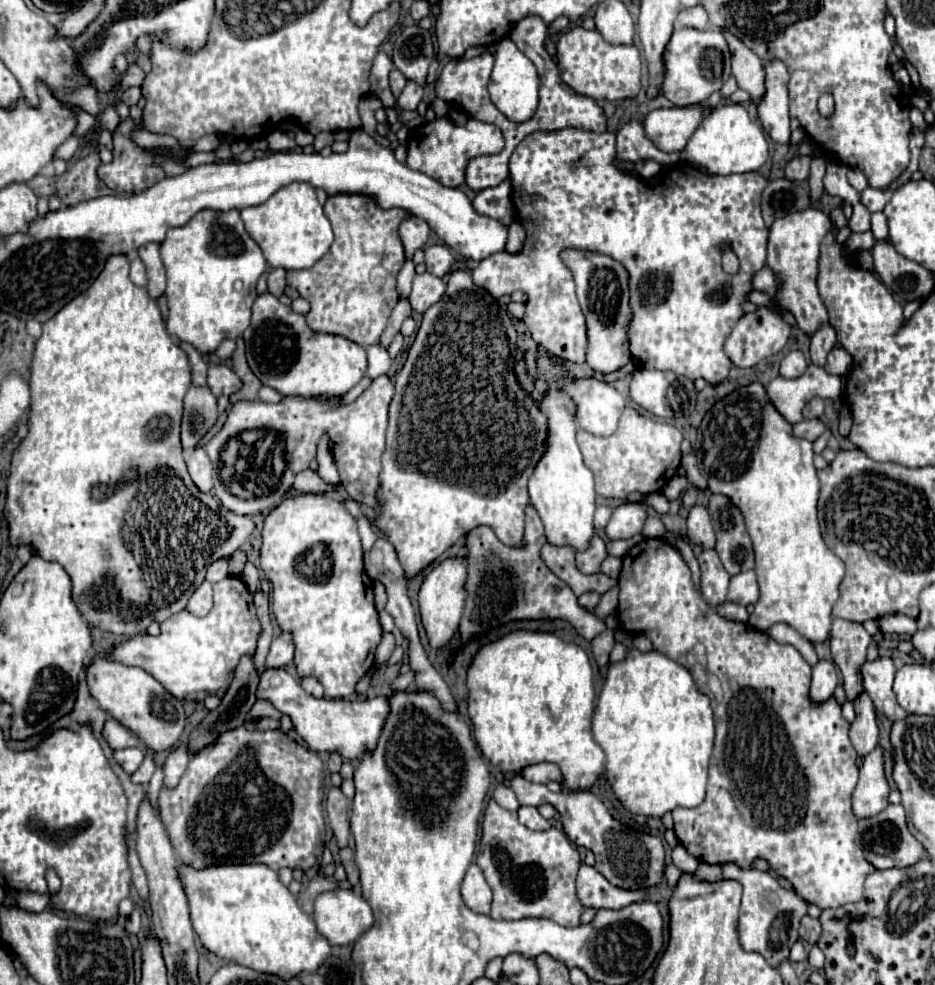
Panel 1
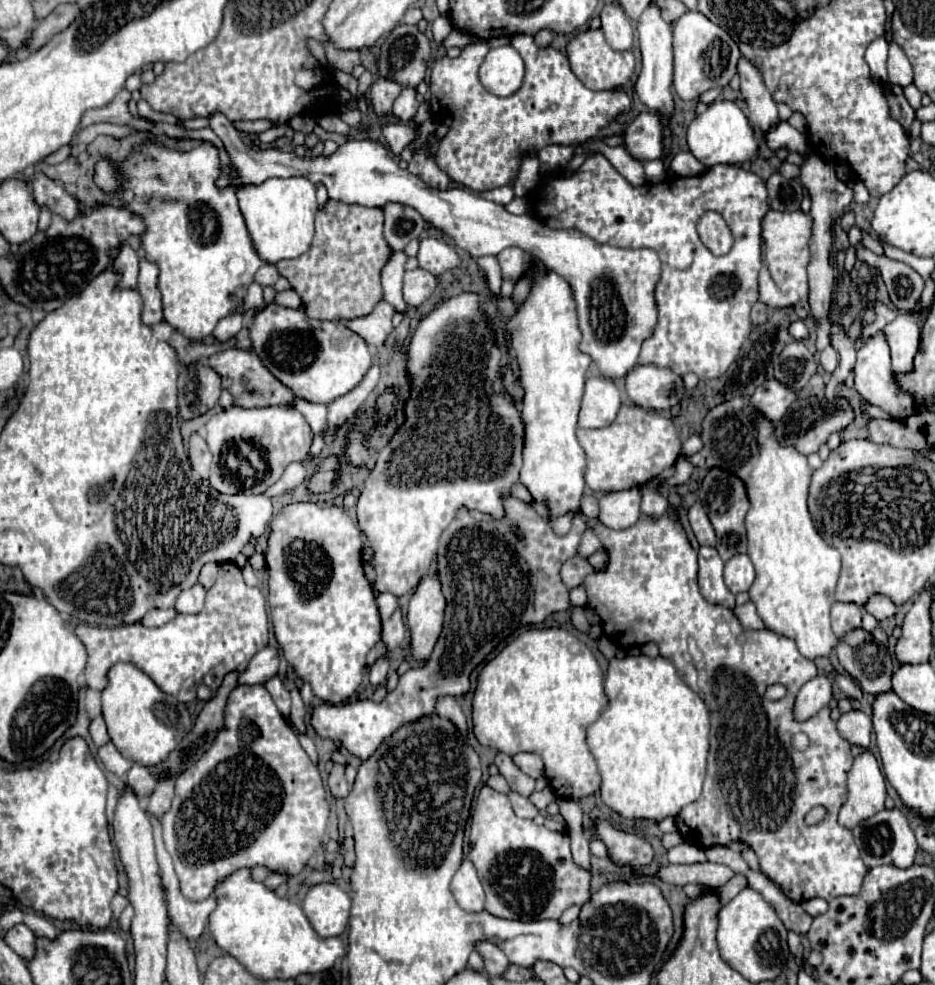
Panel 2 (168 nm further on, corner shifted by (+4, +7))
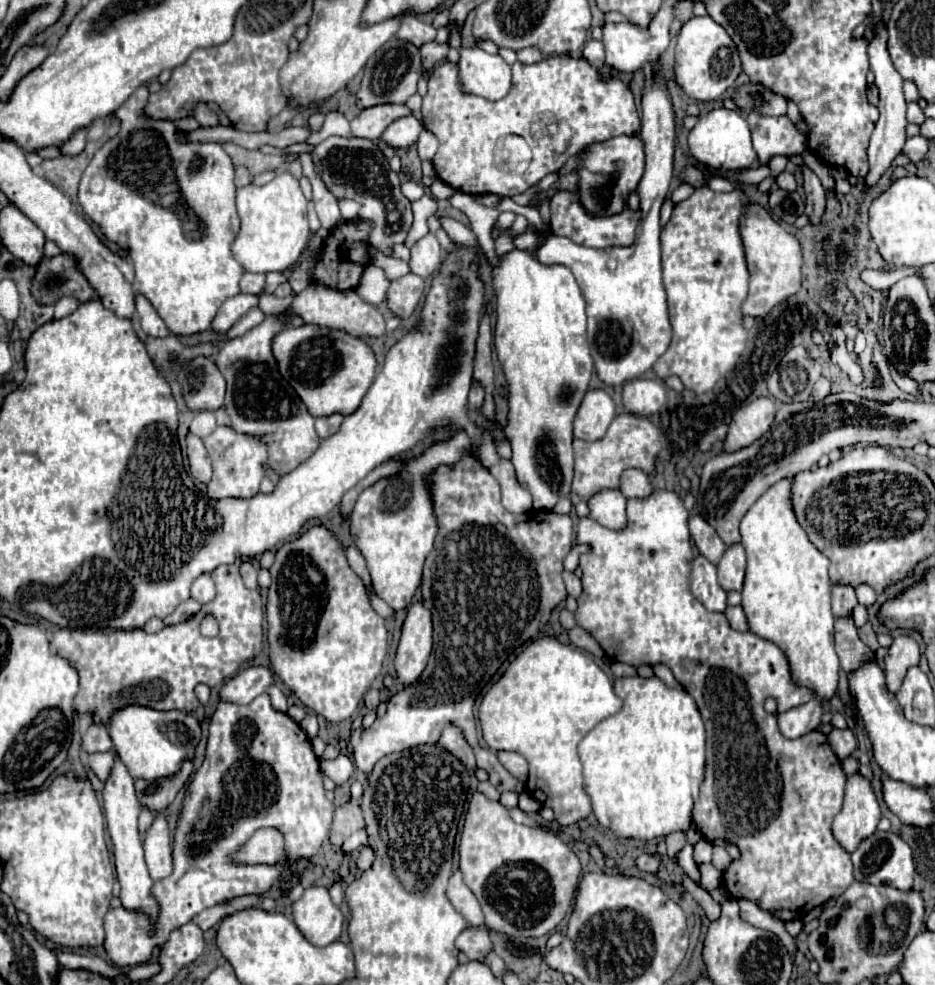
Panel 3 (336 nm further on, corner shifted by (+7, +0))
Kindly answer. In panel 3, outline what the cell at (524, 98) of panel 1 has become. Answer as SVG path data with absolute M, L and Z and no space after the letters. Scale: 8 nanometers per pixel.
M454 20L446 24L446 30L448 44L460 50L458 66L464 92L482 96L486 100L502 100L512 86L510 66L498 54L488 54L480 48L460 48L458 24Z

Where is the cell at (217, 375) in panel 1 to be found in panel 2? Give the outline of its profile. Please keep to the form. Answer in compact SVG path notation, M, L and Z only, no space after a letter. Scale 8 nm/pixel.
M237 347L223 349L209 357L209 365L221 375L223 387L233 395L239 407L245 407L245 409L277 407L277 405L293 407L293 403L297 401L297 395L291 389L287 389L287 385L283 385L279 379L273 377L273 373L263 365L263 361L255 357L253 349L237 349Z

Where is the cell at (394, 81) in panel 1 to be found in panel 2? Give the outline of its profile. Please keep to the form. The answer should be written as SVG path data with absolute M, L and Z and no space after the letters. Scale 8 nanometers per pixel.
M375 79L369 89L369 95L367 95L373 113L379 117L389 115L393 101L395 101L395 97L399 97L399 93L401 93L399 83L389 81L389 79Z

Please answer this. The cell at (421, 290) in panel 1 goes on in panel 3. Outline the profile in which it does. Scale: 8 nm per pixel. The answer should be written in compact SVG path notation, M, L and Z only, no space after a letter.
M406 274L390 284L388 290L388 308L398 316L398 318L408 318L416 310L420 298L424 296L426 284L424 278L416 274Z

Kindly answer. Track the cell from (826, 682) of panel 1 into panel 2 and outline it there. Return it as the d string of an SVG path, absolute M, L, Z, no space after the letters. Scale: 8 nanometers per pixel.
M817 675L807 681L795 697L795 721L807 721L819 713L819 709L827 707L831 701L831 683L825 675Z

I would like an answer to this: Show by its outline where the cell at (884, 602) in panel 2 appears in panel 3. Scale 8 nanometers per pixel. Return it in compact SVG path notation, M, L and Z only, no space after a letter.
M868 586L856 588L856 596L858 596L858 602L862 606L866 606L866 608L870 608L872 604L876 604L876 592L872 588L868 588Z

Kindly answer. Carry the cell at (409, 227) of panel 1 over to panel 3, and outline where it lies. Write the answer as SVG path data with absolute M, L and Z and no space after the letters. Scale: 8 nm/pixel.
M332 136L314 146L312 158L320 178L336 198L352 196L354 200L360 200L364 204L356 220L372 222L372 246L384 256L392 256L392 248L396 244L404 244L408 236L408 230L412 226L412 208L410 200L400 192L400 178L396 172L390 170L388 160L382 154L382 146L384 144L366 138Z

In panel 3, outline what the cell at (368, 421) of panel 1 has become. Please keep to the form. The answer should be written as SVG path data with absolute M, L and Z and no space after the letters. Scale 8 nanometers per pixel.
M218 426L210 436L204 438L204 446L214 464L214 476L208 484L208 496L214 500L220 498L252 498L258 494L258 486L266 476L268 444L260 436L238 434L230 426Z

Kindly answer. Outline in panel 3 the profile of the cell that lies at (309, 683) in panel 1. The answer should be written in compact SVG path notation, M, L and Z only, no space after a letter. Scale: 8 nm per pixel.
M308 712L308 714L304 716L304 720L300 722L300 728L302 728L310 738L314 738L314 736L318 734L318 722L316 722L316 716L314 716L312 712Z

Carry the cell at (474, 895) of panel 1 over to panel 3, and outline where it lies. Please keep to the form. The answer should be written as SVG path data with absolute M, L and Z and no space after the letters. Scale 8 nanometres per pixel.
M456 870L456 872L452 874L446 894L448 894L448 900L452 902L452 906L454 906L472 926L484 926L482 908L480 908L476 896L472 894L472 890L464 884L460 870Z

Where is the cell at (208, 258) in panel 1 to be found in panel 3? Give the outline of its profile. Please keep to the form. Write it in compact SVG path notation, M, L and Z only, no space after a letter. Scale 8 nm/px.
M140 86L136 88L136 92L122 104L122 108L118 108L114 114L116 118L120 118L122 122L122 128L118 132L118 136L110 138L92 158L92 162L88 164L88 168L84 170L82 174L82 180L80 180L80 190L78 190L78 200L84 208L84 212L90 216L92 222L96 222L102 232L114 240L116 244L120 244L124 250L128 250L128 258L132 260L134 264L134 270L136 270L136 288L134 292L138 294L144 294L150 304L156 308L156 312L160 314L160 318L166 322L168 330L176 336L194 336L194 334L200 334L204 330L208 330L212 326L212 320L218 312L218 308L222 306L224 300L232 298L232 296L238 296L240 294L240 278L244 274L244 268L240 266L240 262L236 262L236 258L232 256L232 242L240 230L240 218L238 218L238 212L236 212L236 204L234 204L234 192L236 192L236 186L234 186L234 164L230 160L230 156L222 150L220 144L192 144L192 142L186 142L184 138L176 136L176 126L168 120L152 120L152 118L146 118L144 116L144 104L148 100L148 88L146 86Z

